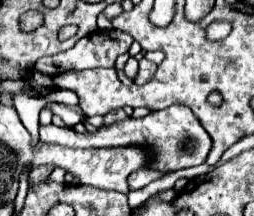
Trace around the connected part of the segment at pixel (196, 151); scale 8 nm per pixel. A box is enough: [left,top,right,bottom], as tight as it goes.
[39,104,211,172]

